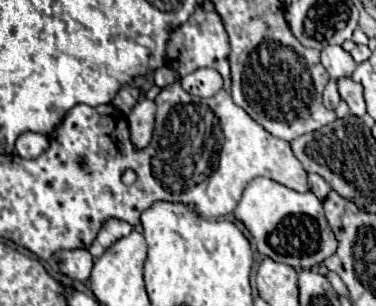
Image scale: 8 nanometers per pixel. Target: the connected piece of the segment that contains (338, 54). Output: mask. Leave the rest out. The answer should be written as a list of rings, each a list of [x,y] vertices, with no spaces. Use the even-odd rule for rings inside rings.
[[[332,45],[332,47],[322,51],[322,65],[328,71],[330,79],[336,79],[336,81],[340,81],[344,77],[350,77],[356,69],[354,59],[338,45]]]

